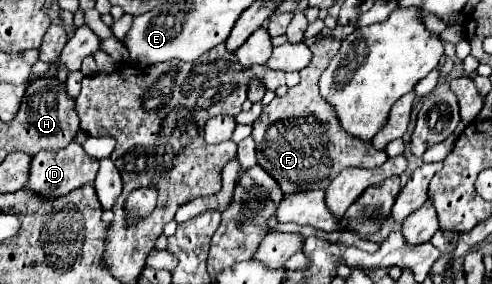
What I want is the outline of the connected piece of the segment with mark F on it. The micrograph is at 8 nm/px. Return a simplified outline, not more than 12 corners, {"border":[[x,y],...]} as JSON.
{"border":[[316,41],[302,81],[252,125],[284,195],[328,189],[386,153],[340,129],[318,91],[340,49]]}

